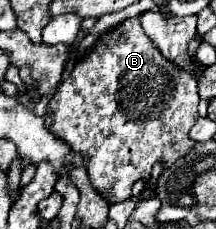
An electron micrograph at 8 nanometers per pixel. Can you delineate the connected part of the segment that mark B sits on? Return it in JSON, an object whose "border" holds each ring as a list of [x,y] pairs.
{"border":[[[132,17],[132,19],[126,19],[124,23],[120,23],[118,27],[106,31],[102,37],[98,37],[96,45],[92,47],[92,51],[84,57],[80,57],[70,73],[70,77],[66,81],[62,81],[62,85],[58,87],[58,91],[54,93],[54,97],[50,99],[48,107],[50,107],[50,117],[52,117],[52,123],[50,123],[50,131],[54,135],[58,135],[60,139],[64,139],[74,151],[80,151],[84,155],[90,157],[90,163],[88,163],[88,173],[90,173],[90,181],[94,185],[94,189],[98,193],[102,193],[104,197],[108,197],[112,203],[118,203],[118,201],[126,201],[132,193],[132,185],[136,181],[144,181],[144,187],[150,189],[150,169],[154,167],[154,163],[164,163],[166,169],[170,165],[174,165],[174,161],[178,161],[180,157],[186,157],[186,153],[190,153],[190,149],[194,149],[196,141],[190,139],[190,129],[192,125],[196,123],[198,119],[198,101],[200,101],[200,95],[198,95],[198,87],[196,87],[196,77],[192,73],[184,73],[182,69],[178,69],[174,63],[170,63],[166,57],[162,57],[162,53],[152,45],[152,41],[148,41],[146,33],[142,31],[142,25],[138,23],[138,17]]]}

